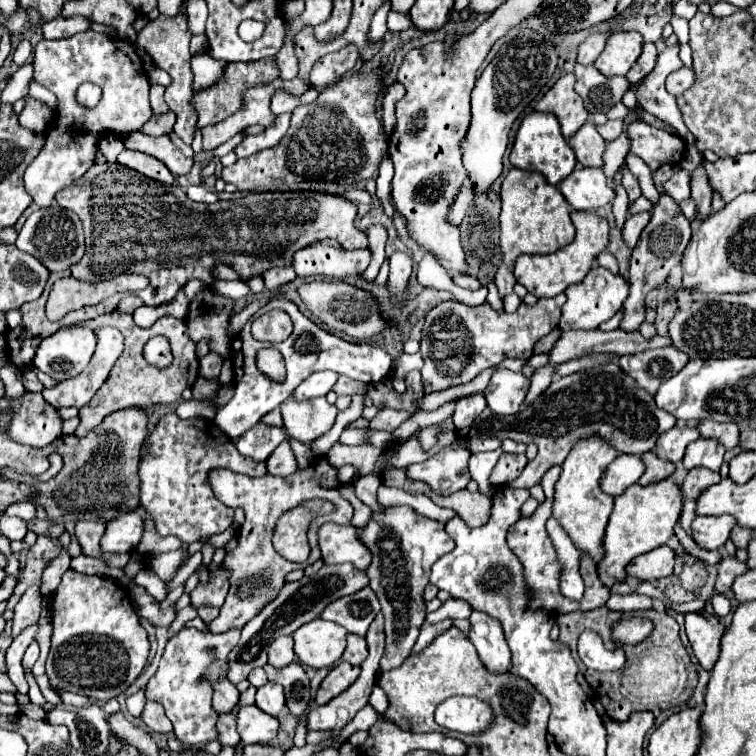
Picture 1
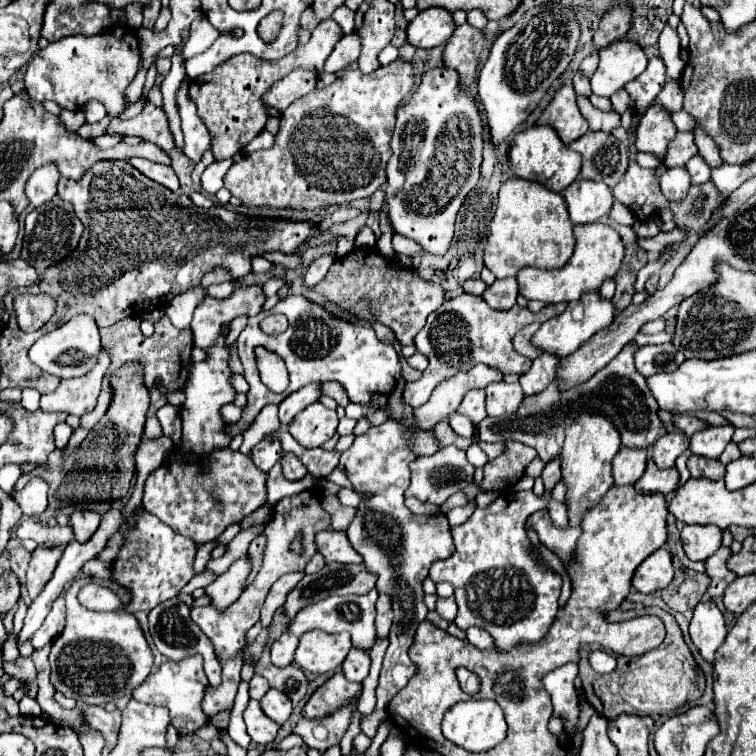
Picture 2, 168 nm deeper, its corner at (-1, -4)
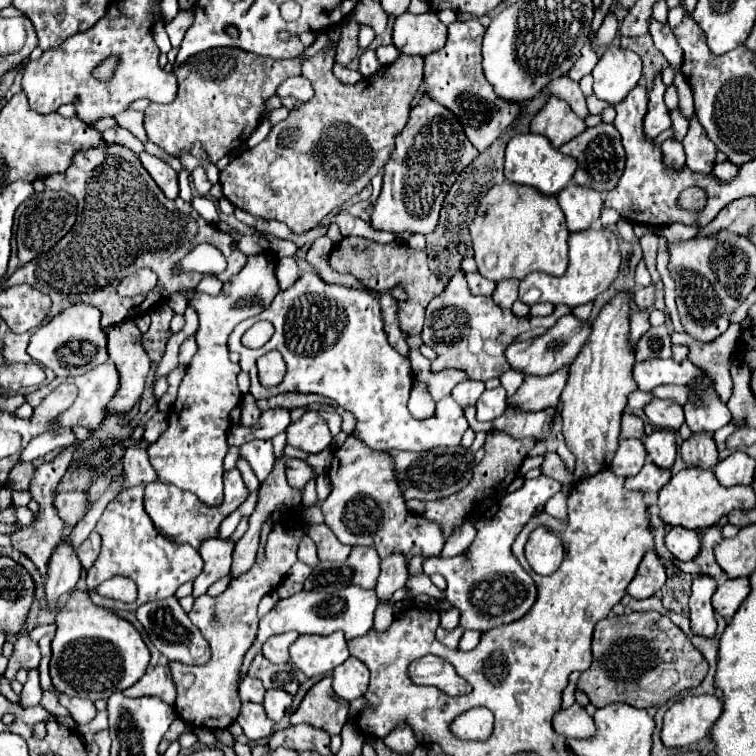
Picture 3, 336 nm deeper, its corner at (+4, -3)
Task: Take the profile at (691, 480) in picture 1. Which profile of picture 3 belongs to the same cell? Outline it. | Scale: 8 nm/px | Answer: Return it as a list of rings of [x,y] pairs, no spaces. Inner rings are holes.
[[[690,434],[688,440],[682,442],[680,446],[680,456],[688,466],[698,466],[698,468],[712,468],[718,464],[718,450],[716,442],[712,436],[702,434]]]

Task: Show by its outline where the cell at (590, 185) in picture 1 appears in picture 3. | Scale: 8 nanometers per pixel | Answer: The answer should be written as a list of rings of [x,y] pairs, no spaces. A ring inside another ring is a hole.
[[[570,182],[568,188],[564,188],[558,194],[558,204],[564,210],[570,232],[580,232],[580,230],[590,228],[590,224],[598,220],[602,212],[600,192],[578,186],[574,182]]]

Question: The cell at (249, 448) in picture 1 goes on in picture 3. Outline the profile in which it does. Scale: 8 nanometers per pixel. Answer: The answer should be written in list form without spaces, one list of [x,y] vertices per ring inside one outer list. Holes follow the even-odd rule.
[[[252,440],[248,444],[242,444],[238,450],[240,450],[240,456],[254,470],[256,478],[260,482],[264,482],[266,476],[272,472],[272,466],[276,460],[274,452],[272,452],[272,442],[270,440]]]

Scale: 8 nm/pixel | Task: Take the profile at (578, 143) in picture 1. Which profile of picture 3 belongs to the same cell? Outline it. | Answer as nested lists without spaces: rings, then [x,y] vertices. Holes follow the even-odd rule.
[[[598,124],[594,128],[586,128],[580,136],[576,136],[574,140],[566,142],[560,152],[576,158],[578,168],[574,174],[574,182],[578,186],[586,186],[586,188],[596,188],[598,192],[606,194],[612,188],[616,188],[622,172],[624,172],[624,148],[622,148],[622,140],[618,130],[614,128],[614,124]]]

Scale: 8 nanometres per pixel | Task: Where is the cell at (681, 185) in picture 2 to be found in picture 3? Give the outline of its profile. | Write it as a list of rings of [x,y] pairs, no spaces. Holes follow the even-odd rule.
[[[674,138],[664,140],[662,152],[664,152],[664,162],[668,168],[682,168],[684,166],[684,148],[678,140],[674,140]]]

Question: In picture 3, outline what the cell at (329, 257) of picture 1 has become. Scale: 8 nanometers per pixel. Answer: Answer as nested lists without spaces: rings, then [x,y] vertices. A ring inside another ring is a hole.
[[[244,234],[238,238],[238,250],[246,256],[254,256],[254,254],[260,254],[260,252],[268,252],[270,250],[270,244],[266,238],[260,238],[256,234]]]

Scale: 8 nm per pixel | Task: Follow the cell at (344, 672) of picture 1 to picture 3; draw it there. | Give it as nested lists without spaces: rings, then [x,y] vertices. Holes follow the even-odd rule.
[[[326,676],[306,692],[290,722],[310,724],[334,736],[340,734],[342,726],[346,724],[348,706],[350,704],[346,704],[346,700],[340,700],[336,694],[332,694],[332,678]]]

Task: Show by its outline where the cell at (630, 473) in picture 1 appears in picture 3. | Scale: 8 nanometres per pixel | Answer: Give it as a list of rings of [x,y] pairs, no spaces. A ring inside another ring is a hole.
[[[620,440],[620,446],[610,464],[610,470],[624,478],[636,476],[644,466],[644,460],[646,460],[646,450],[642,440]]]

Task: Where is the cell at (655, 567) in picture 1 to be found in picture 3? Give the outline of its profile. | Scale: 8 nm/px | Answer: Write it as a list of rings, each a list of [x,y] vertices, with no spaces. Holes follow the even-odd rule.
[[[650,550],[644,554],[640,562],[632,584],[628,586],[628,594],[636,600],[644,600],[650,598],[652,592],[658,592],[664,586],[664,582],[666,582],[666,570],[656,552]]]

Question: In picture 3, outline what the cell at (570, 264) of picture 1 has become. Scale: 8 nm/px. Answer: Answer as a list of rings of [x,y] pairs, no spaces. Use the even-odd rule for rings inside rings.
[[[588,228],[576,234],[570,234],[570,264],[564,276],[556,278],[544,272],[532,272],[519,284],[519,299],[529,306],[539,302],[550,304],[566,304],[568,308],[576,308],[580,304],[592,302],[600,292],[604,292],[616,278],[620,266],[620,250],[618,238],[608,228]]]

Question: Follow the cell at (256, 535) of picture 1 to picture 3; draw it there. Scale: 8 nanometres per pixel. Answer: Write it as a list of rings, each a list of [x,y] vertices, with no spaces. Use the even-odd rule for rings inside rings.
[[[274,524],[268,534],[268,542],[264,548],[264,560],[256,562],[244,576],[238,576],[230,582],[230,586],[216,598],[208,594],[196,598],[194,608],[190,610],[192,624],[202,632],[202,636],[210,644],[210,660],[204,666],[170,666],[172,680],[176,686],[176,712],[180,718],[202,728],[220,730],[228,728],[240,714],[240,666],[244,662],[244,652],[252,646],[258,632],[258,602],[272,590],[280,586],[286,578],[290,566],[296,562],[296,550],[304,536],[302,528],[290,528],[290,524]]]

